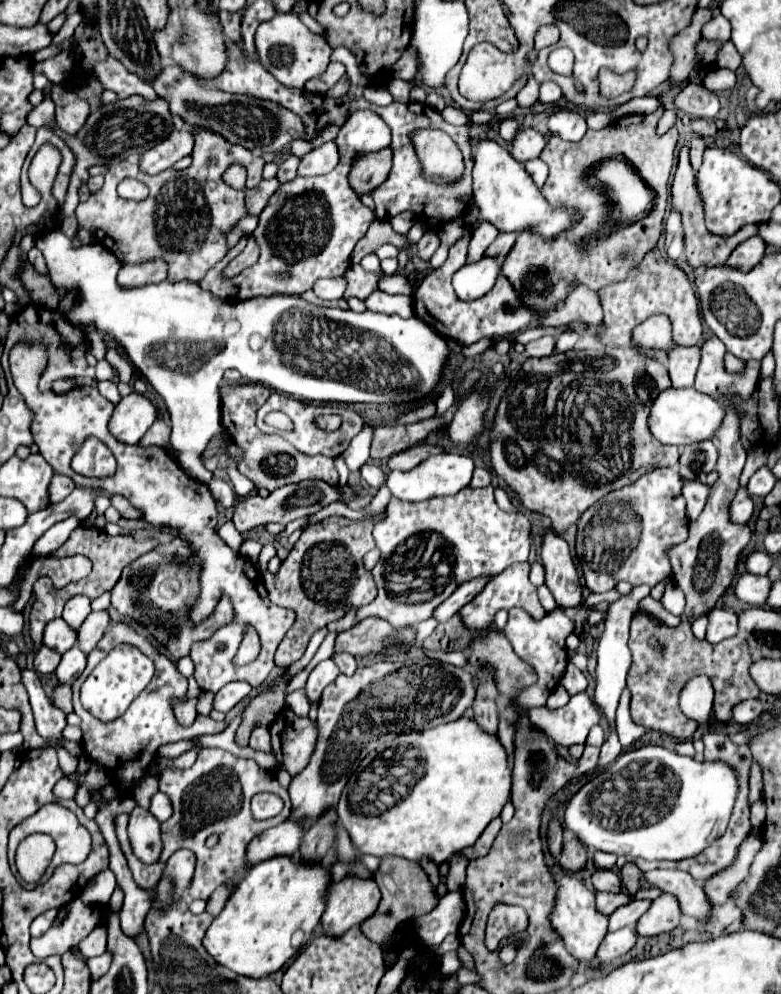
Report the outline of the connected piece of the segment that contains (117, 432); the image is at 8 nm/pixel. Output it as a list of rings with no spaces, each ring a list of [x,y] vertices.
[[[132,392],[116,404],[110,418],[110,432],[126,444],[138,444],[156,418],[154,404],[144,394]]]

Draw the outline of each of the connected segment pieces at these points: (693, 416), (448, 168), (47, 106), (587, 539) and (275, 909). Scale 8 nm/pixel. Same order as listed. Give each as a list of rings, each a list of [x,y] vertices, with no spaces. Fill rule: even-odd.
[[[668,388],[668,390],[660,392],[660,396],[654,400],[652,412],[648,418],[648,426],[650,426],[650,432],[654,434],[654,438],[660,440],[662,444],[688,446],[688,444],[712,440],[716,436],[718,428],[722,426],[724,416],[726,416],[724,406],[712,396],[702,394],[696,388],[682,388],[682,390]]]
[[[420,130],[414,132],[414,144],[428,178],[452,182],[462,176],[462,156],[448,134],[440,130]]]
[[[46,96],[46,100],[28,114],[28,124],[36,126],[36,128],[54,130],[54,134],[68,144],[68,148],[72,150],[72,154],[76,158],[76,164],[74,164],[74,170],[70,176],[70,186],[66,192],[66,200],[62,204],[64,216],[74,214],[74,210],[78,206],[78,188],[86,182],[86,170],[90,166],[100,166],[100,164],[110,166],[110,164],[118,164],[118,162],[126,160],[132,154],[140,156],[146,150],[160,144],[162,140],[166,140],[174,130],[170,108],[168,108],[166,100],[162,100],[162,98],[146,100],[142,96],[130,96],[124,100],[116,100],[114,104],[104,104],[96,110],[92,110],[86,124],[76,134],[68,134],[56,124],[55,104]]]
[[[656,468],[652,472],[646,472],[634,484],[618,488],[600,498],[580,516],[576,556],[582,566],[586,588],[590,592],[608,592],[619,582],[628,582],[632,586],[656,586],[662,580],[670,580],[672,570],[666,558],[666,550],[672,544],[684,542],[686,538],[688,518],[680,474],[672,468]],[[616,502],[622,506],[616,508]],[[628,534],[640,536],[638,544],[624,560],[624,550],[628,550]]]
[[[286,820],[250,842],[248,860],[256,866],[236,886],[226,908],[214,918],[204,936],[204,946],[218,964],[244,976],[268,976],[296,954],[290,940],[296,930],[304,930],[306,940],[310,938],[326,910],[332,866],[322,864],[322,860],[292,860],[290,854],[300,848],[302,836],[304,820]]]

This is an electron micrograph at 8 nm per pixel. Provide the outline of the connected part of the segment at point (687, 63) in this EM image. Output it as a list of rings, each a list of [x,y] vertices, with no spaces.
[[[698,8],[692,24],[688,28],[684,28],[684,32],[680,32],[680,36],[676,36],[676,40],[672,40],[672,54],[676,56],[674,66],[672,66],[672,76],[670,76],[670,84],[678,86],[680,82],[688,80],[688,74],[698,66],[698,54],[696,54],[696,46],[702,40],[702,26],[712,18],[710,10]]]

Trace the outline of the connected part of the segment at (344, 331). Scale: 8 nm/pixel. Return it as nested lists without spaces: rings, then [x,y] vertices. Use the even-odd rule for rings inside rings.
[[[60,228],[52,230],[52,232],[46,232],[44,236],[38,238],[38,248],[40,252],[44,254],[46,258],[46,264],[48,264],[48,270],[50,270],[50,280],[54,282],[54,286],[64,286],[64,288],[70,288],[70,286],[78,286],[80,288],[80,302],[66,314],[68,320],[72,320],[72,324],[76,326],[82,326],[82,324],[96,324],[98,332],[104,332],[110,340],[116,340],[128,354],[128,358],[132,360],[134,366],[140,368],[140,372],[144,374],[144,378],[154,386],[154,390],[164,398],[166,406],[168,406],[168,412],[170,412],[170,420],[172,420],[172,436],[170,436],[170,446],[174,448],[174,456],[176,460],[180,460],[180,466],[196,480],[208,484],[212,480],[212,472],[208,472],[202,462],[200,462],[200,454],[202,450],[206,448],[206,444],[210,442],[210,438],[214,434],[220,434],[224,428],[222,428],[222,422],[220,418],[220,382],[222,382],[222,374],[224,370],[228,368],[238,368],[242,372],[242,376],[248,376],[248,382],[258,382],[258,384],[264,384],[264,386],[270,386],[274,388],[276,392],[282,392],[282,394],[288,394],[288,396],[296,396],[300,400],[306,400],[306,402],[342,402],[342,404],[352,404],[352,402],[372,402],[372,404],[402,404],[402,402],[414,402],[414,400],[420,400],[424,396],[428,396],[436,382],[440,380],[440,374],[442,374],[442,368],[444,368],[444,362],[448,358],[448,344],[442,336],[438,336],[436,332],[432,332],[432,328],[428,328],[428,324],[424,324],[420,318],[412,316],[408,320],[400,318],[400,316],[386,316],[386,314],[378,314],[378,312],[362,312],[362,314],[356,314],[352,310],[340,310],[340,308],[320,308],[320,306],[314,306],[302,298],[292,298],[292,296],[260,296],[260,298],[252,298],[252,300],[242,300],[242,302],[220,302],[220,298],[212,296],[210,292],[204,292],[196,282],[190,282],[190,280],[182,280],[182,282],[170,282],[170,280],[164,280],[160,284],[150,284],[150,286],[142,286],[142,288],[134,288],[134,290],[126,290],[126,288],[120,288],[116,284],[116,274],[120,270],[120,262],[116,260],[116,256],[112,256],[112,252],[108,248],[104,248],[102,244],[88,244],[88,246],[80,246],[78,250],[72,248],[72,240],[66,238]]]

